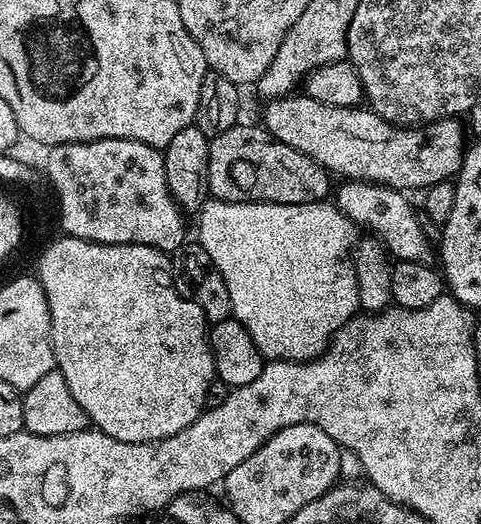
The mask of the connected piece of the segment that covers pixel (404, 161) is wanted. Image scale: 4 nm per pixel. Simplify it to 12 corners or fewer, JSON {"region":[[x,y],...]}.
{"region":[[305,94],[262,127],[344,181],[432,188],[458,177],[463,128],[418,126]]}

